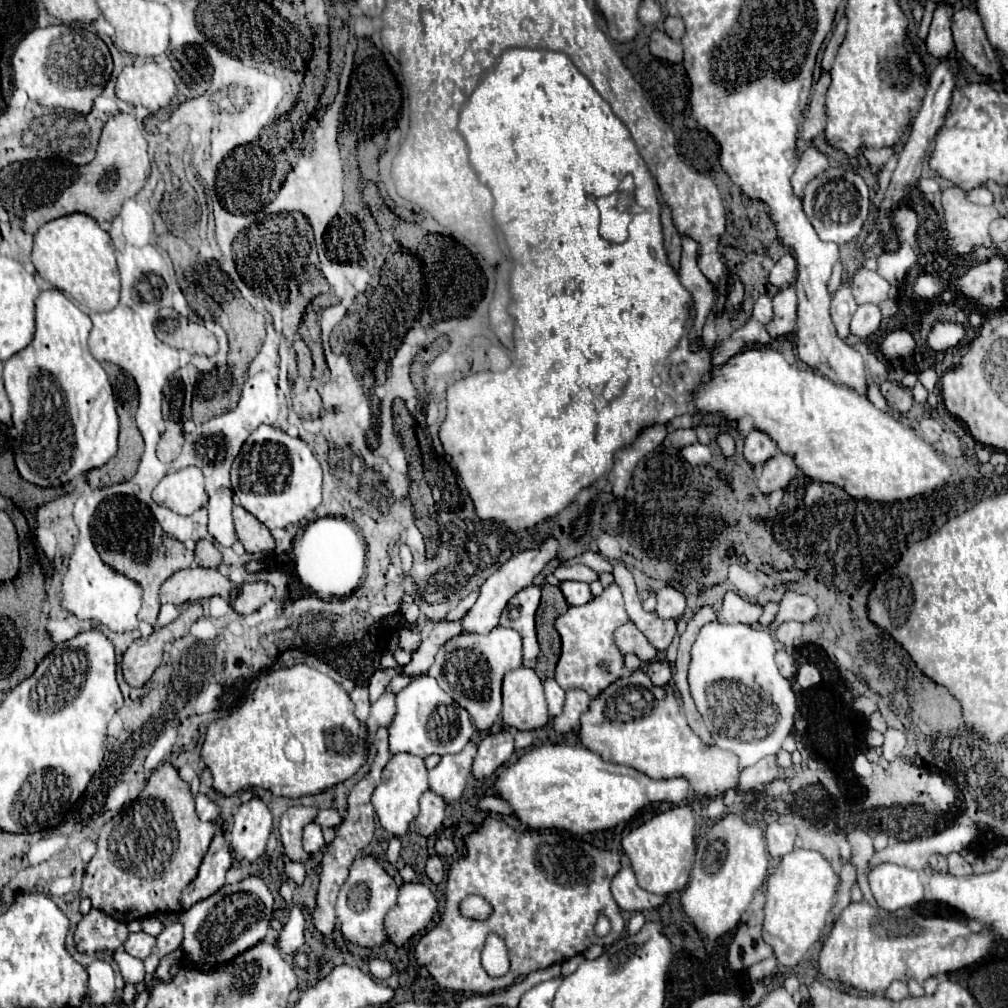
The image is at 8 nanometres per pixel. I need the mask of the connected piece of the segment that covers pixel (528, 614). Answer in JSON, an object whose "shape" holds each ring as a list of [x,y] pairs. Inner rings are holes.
{"shape":[[[528,586],[520,590],[514,598],[510,598],[506,610],[502,612],[500,626],[510,626],[522,634],[524,642],[524,662],[536,660],[538,656],[538,642],[534,630],[534,614],[540,604],[540,586]]]}

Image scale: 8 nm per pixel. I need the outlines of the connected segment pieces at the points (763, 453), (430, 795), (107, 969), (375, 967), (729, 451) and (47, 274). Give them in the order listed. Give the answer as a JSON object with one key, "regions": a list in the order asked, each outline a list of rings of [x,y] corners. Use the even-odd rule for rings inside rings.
{"regions":[[[[758,428],[750,430],[750,434],[746,436],[746,444],[744,444],[744,456],[750,464],[754,464],[754,466],[762,464],[776,452],[778,452],[778,446],[768,434],[764,434]]],[[[426,790],[426,792],[422,794],[422,798],[420,798],[420,814],[418,814],[418,818],[414,820],[416,832],[418,832],[420,836],[426,836],[426,838],[428,838],[430,834],[434,834],[434,832],[440,828],[442,820],[444,820],[444,808],[446,808],[444,798],[438,796],[438,794],[432,792],[432,790]]],[[[92,960],[88,966],[88,996],[94,1004],[104,1006],[114,1000],[114,970],[106,960]]],[[[376,958],[376,960],[370,962],[370,972],[372,972],[372,976],[376,976],[380,980],[386,980],[392,974],[392,964],[386,962],[386,960]]],[[[720,432],[720,434],[716,436],[716,442],[718,442],[720,452],[722,452],[722,456],[724,456],[724,458],[734,456],[734,452],[736,452],[736,444],[734,444],[734,436],[732,436],[732,434]]],[[[70,214],[46,222],[34,234],[30,260],[36,272],[54,288],[72,294],[72,298],[92,312],[108,312],[118,304],[120,274],[114,256],[114,244],[94,218],[86,214]]]]}

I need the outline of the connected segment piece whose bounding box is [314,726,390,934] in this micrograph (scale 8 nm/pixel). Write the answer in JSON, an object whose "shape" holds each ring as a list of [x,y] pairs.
{"shape":[[[382,726],[376,736],[374,736],[374,764],[372,770],[366,778],[362,778],[354,790],[348,796],[348,810],[346,810],[346,818],[344,822],[338,826],[336,830],[336,838],[332,844],[328,844],[326,852],[324,852],[324,860],[322,860],[322,878],[320,878],[320,886],[318,886],[318,896],[316,896],[316,910],[314,910],[314,924],[322,934],[332,934],[334,930],[334,922],[336,922],[336,914],[334,914],[334,904],[336,904],[336,896],[340,886],[344,884],[344,880],[348,878],[348,870],[354,862],[354,858],[360,854],[362,848],[366,848],[374,836],[374,806],[370,802],[370,796],[374,792],[374,788],[382,782],[382,770],[390,760],[390,752],[388,752],[388,726]]]}

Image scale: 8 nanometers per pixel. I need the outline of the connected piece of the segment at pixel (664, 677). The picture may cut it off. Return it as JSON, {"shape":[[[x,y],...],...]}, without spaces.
{"shape":[[[650,662],[648,664],[648,674],[650,674],[650,680],[654,682],[654,686],[664,686],[672,680],[672,672],[670,672],[670,666],[668,662]]]}

